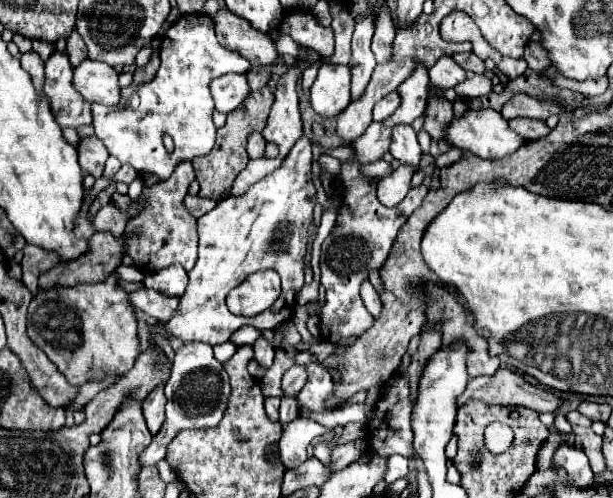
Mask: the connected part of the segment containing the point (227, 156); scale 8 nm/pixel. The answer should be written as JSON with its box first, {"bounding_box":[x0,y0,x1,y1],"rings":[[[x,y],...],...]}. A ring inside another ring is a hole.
{"bounding_box":[193,87,273,199],"rings":[[[263,87],[259,91],[253,91],[249,95],[249,99],[243,101],[241,107],[237,107],[233,113],[227,115],[225,127],[217,129],[217,141],[215,141],[215,147],[209,151],[209,155],[193,159],[193,169],[195,169],[197,181],[201,185],[199,197],[217,199],[225,189],[229,189],[233,185],[235,177],[245,169],[245,165],[249,161],[247,151],[245,151],[247,137],[249,137],[249,133],[261,131],[265,127],[265,119],[269,115],[271,105],[273,105],[273,91],[269,87]]]}

